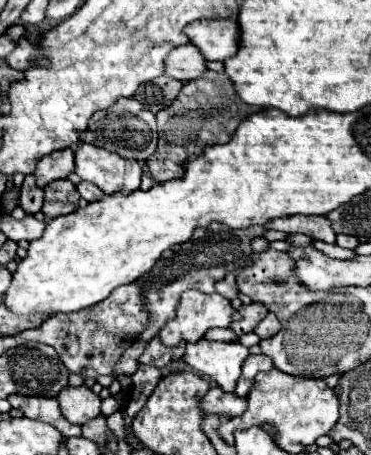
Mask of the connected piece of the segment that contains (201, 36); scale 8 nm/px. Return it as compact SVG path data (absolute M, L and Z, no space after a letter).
M237 18L225 20L195 20L185 28L189 40L201 48L207 60L227 60L237 54L239 26Z

